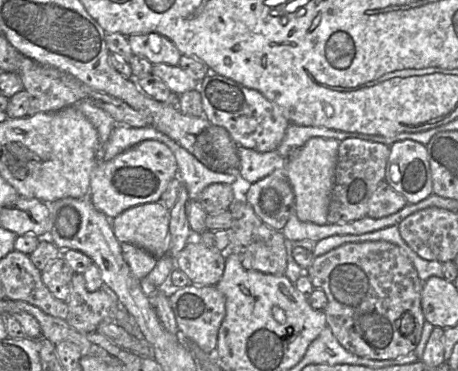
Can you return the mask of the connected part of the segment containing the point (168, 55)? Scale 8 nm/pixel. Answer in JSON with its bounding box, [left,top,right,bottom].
[127,33,182,66]

